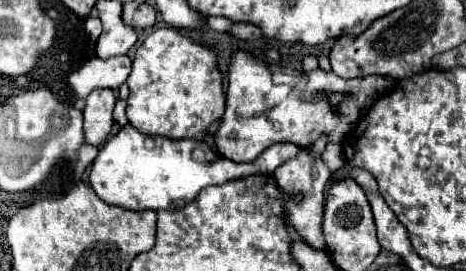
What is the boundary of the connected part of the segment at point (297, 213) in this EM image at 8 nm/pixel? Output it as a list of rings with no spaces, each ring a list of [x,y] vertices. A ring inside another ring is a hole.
[[[299,146],[299,152],[289,158],[289,162],[283,162],[275,172],[273,178],[277,186],[281,186],[283,198],[285,198],[285,212],[287,212],[287,224],[295,228],[295,232],[313,248],[313,250],[325,250],[325,238],[321,230],[323,222],[323,190],[325,184],[331,180],[331,170],[323,164],[321,156],[313,156],[311,148]],[[295,196],[301,196],[295,200]]]

